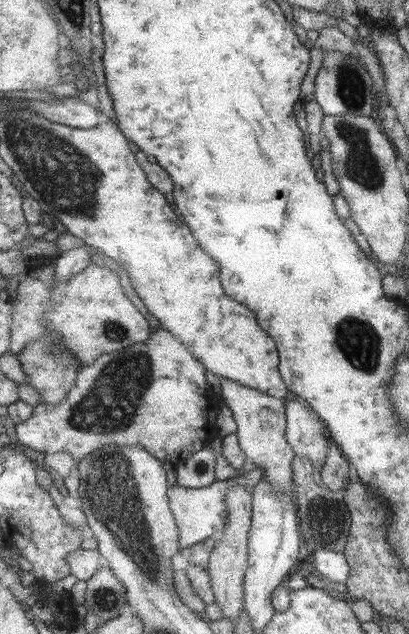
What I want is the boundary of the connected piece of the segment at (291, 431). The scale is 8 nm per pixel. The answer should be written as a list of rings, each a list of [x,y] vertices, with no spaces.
[[[296,399],[284,402],[287,441],[295,453],[295,458],[308,458],[313,468],[323,469],[329,439],[323,433],[324,425],[307,405]]]

